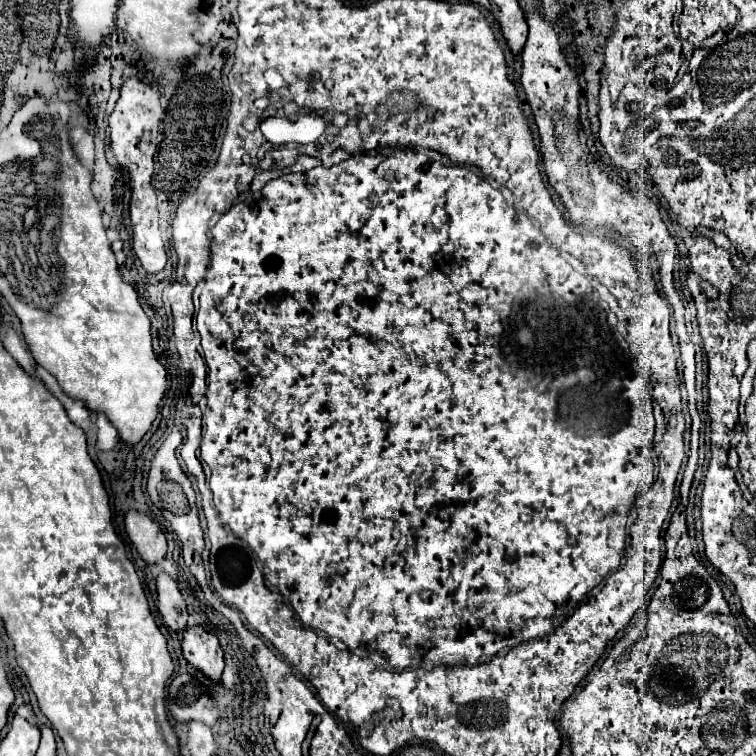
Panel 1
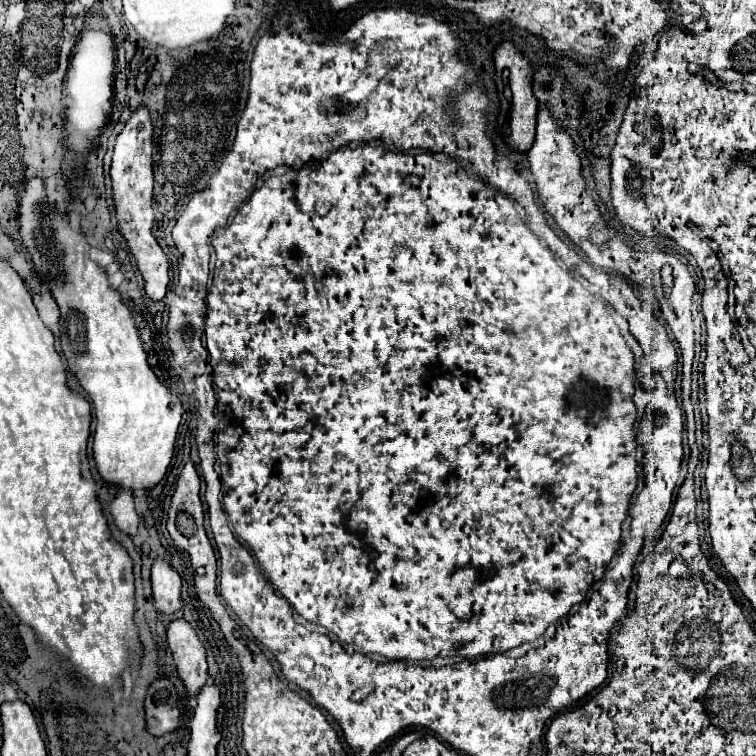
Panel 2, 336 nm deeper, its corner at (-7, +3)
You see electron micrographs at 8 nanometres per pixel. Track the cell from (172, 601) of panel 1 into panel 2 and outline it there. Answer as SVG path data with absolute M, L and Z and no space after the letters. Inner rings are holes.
M175 620L169 624L167 644L173 652L175 670L183 680L187 696L195 698L209 678L203 644L199 642L191 624L185 620Z

